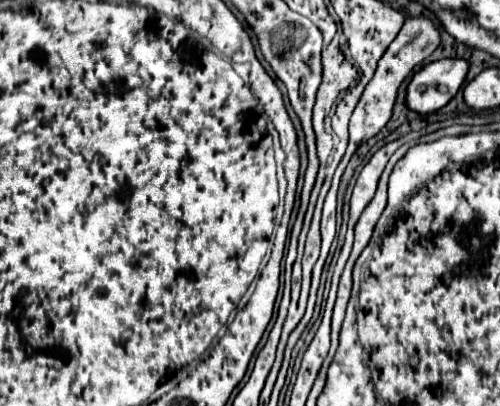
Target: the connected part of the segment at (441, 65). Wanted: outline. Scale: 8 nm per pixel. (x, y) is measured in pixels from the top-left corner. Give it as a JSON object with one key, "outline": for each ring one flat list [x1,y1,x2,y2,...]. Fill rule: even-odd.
{"outline":[[446,58,426,64,408,84,408,108,430,114,446,106,466,82,468,68,470,62,464,58]]}

